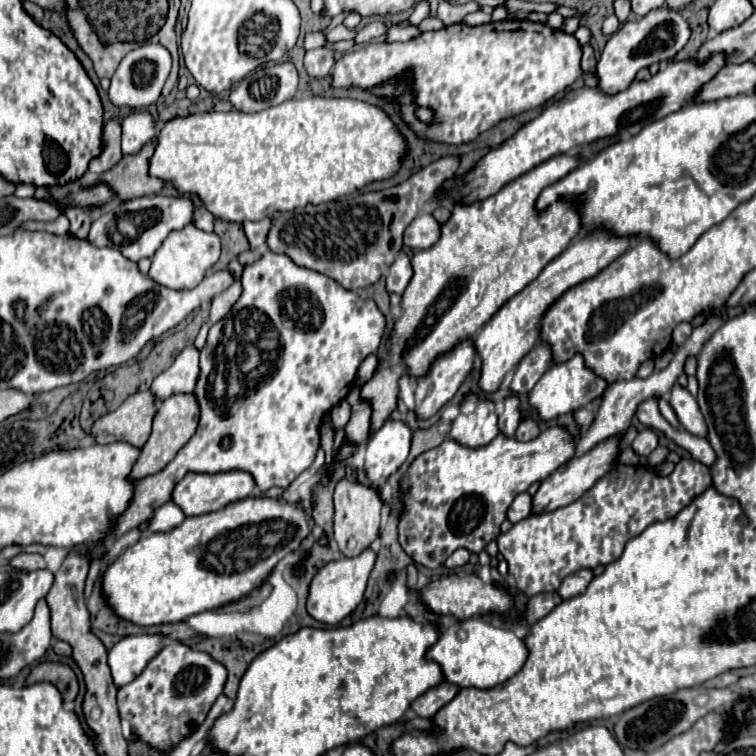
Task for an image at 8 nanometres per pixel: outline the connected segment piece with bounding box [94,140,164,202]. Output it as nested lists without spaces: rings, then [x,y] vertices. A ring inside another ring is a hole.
[[[150,140],[136,156],[124,156],[114,168],[100,174],[94,184],[108,184],[108,188],[112,188],[116,198],[122,202],[158,194],[164,188],[164,182],[148,174],[148,160],[154,152],[154,144],[156,142]]]

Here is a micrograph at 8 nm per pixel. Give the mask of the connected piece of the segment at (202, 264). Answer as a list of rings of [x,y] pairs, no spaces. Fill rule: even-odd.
[[[188,224],[182,230],[170,232],[168,238],[162,242],[158,252],[152,256],[148,278],[172,290],[196,288],[206,276],[206,272],[218,262],[218,256],[220,256],[220,238],[214,232],[202,232],[194,224]]]

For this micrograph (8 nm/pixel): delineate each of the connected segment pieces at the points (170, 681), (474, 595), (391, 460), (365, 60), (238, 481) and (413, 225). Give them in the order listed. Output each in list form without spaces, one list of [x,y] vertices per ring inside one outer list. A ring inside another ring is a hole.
[[[170,642],[148,662],[148,668],[136,680],[132,680],[126,686],[118,688],[118,710],[120,718],[130,724],[130,730],[136,734],[138,740],[144,740],[148,746],[152,746],[158,752],[170,752],[174,746],[178,746],[186,736],[198,730],[198,726],[206,720],[212,704],[222,694],[226,684],[226,668],[212,660],[206,652],[196,652],[194,648],[182,644],[182,642]]]
[[[466,574],[466,576],[448,576],[448,578],[440,578],[440,580],[432,580],[424,594],[422,594],[424,604],[442,616],[454,616],[456,620],[466,620],[472,614],[486,614],[486,612],[506,612],[512,606],[512,598],[502,590],[496,588],[490,582],[480,580],[474,574]]]
[[[388,420],[366,444],[364,474],[370,482],[392,476],[408,458],[412,432],[404,422]]]
[[[502,20],[482,26],[466,26],[464,22],[460,22],[436,32],[422,32],[418,38],[412,38],[408,42],[372,42],[362,48],[356,48],[336,60],[332,68],[332,86],[372,90],[376,86],[402,80],[410,72],[410,92],[414,92],[414,96],[398,98],[400,118],[410,126],[410,130],[418,138],[444,144],[464,144],[474,140],[478,134],[494,128],[506,118],[544,106],[552,96],[566,90],[582,74],[580,58],[582,46],[574,34],[554,30],[542,22]],[[420,106],[426,106],[434,112],[432,124],[424,124],[416,118],[414,110]]]
[[[232,470],[232,472],[218,472],[218,474],[198,474],[198,472],[188,472],[172,490],[172,502],[182,508],[186,516],[198,516],[206,512],[220,510],[236,500],[242,500],[244,496],[252,496],[256,490],[254,478],[248,472]]]
[[[432,214],[416,216],[404,232],[404,244],[412,250],[430,248],[440,238],[440,224],[434,220]]]

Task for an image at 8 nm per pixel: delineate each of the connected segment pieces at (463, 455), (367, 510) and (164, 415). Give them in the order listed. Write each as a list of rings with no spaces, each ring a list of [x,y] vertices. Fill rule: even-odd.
[[[558,426],[546,428],[536,440],[530,442],[518,442],[516,438],[506,438],[504,434],[498,434],[490,444],[482,448],[468,448],[454,440],[444,440],[440,446],[416,456],[398,482],[398,490],[402,496],[402,514],[398,518],[400,546],[416,564],[422,564],[426,568],[438,568],[458,548],[480,554],[484,546],[500,534],[500,524],[506,520],[506,510],[512,500],[520,492],[526,492],[532,482],[542,482],[572,456],[574,440],[566,430]]]
[[[346,478],[342,482],[336,484],[336,492],[334,492],[334,540],[340,548],[340,552],[348,558],[358,556],[360,552],[364,552],[366,548],[370,548],[370,544],[378,538],[378,530],[380,530],[380,512],[382,512],[382,502],[376,490],[368,488],[366,484],[362,484],[356,478]]]
[[[174,394],[170,398],[166,398],[158,412],[156,412],[156,420],[152,422],[152,432],[150,432],[150,438],[148,442],[142,446],[140,450],[140,456],[128,476],[128,480],[132,482],[138,482],[142,480],[144,476],[150,476],[150,474],[156,474],[160,472],[176,454],[178,450],[192,438],[192,434],[196,432],[196,426],[198,426],[198,402],[194,398],[194,394]]]

